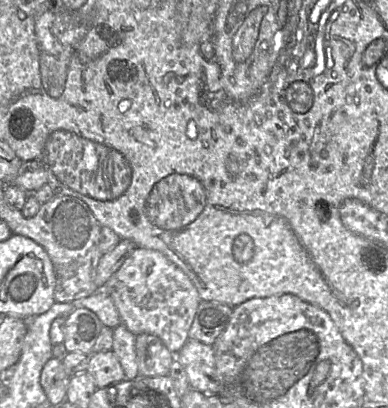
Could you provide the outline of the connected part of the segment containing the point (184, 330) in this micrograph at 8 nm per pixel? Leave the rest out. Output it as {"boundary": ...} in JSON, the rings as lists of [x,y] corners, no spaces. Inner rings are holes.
{"boundary":[[[135,247],[103,288],[110,295],[118,310],[121,325],[135,336],[141,333],[152,334],[158,337],[175,355],[189,340],[188,333],[201,298],[190,279],[159,251]]]}

